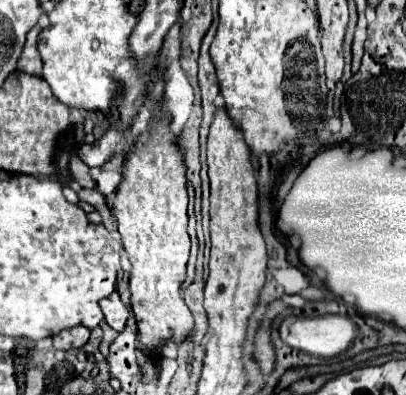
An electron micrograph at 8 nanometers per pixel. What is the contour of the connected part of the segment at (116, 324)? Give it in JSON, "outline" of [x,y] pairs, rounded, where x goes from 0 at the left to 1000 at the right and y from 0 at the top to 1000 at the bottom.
{"outline":[[[278,739],[273,749],[254,754],[254,759],[244,765],[244,775],[249,775],[254,795],[259,795],[264,820],[268,820],[278,835],[303,841],[303,835],[308,835],[308,815],[313,815],[313,805],[318,805],[318,785],[313,785],[313,775],[298,765],[293,744]]]}

